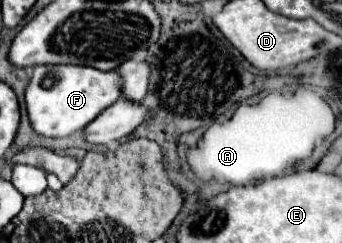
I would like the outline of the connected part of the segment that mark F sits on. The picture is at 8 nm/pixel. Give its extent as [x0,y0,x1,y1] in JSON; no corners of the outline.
[26,65,120,137]

